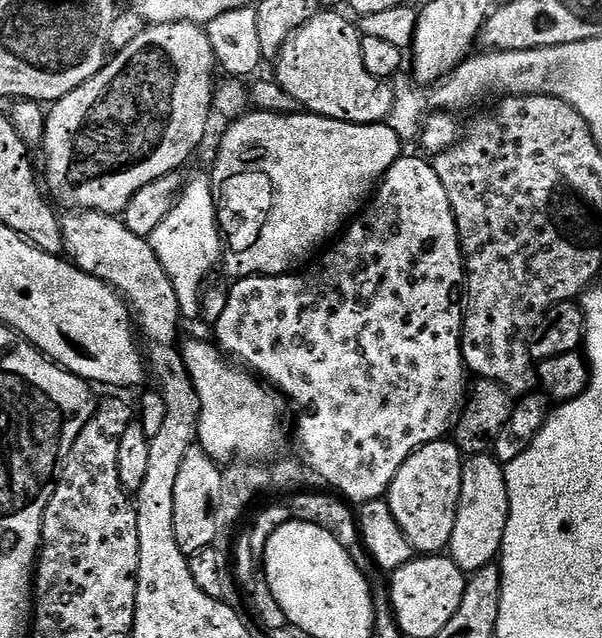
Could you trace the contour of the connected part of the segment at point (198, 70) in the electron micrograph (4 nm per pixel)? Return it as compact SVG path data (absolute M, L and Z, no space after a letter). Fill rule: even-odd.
M157 23L154 25L144 26L142 33L140 33L138 37L134 38L132 43L130 43L129 45L125 45L125 49L114 52L114 54L112 54L110 58L108 58L107 64L103 66L92 79L90 79L89 81L85 81L77 89L73 89L73 93L69 93L64 97L64 99L58 99L56 103L50 104L49 110L47 111L45 137L43 138L43 142L41 144L43 155L45 158L47 158L47 183L45 179L46 194L50 196L50 198L54 200L54 202L58 204L60 208L62 208L61 206L67 207L63 209L74 209L77 211L99 211L100 213L102 213L102 215L118 216L125 210L125 208L127 208L127 206L129 205L129 201L137 193L137 189L145 189L145 185L149 185L149 181L157 181L157 177L165 177L166 175L178 172L180 170L179 166L181 166L182 163L185 162L186 159L189 158L190 155L193 154L194 151L202 145L203 138L205 138L207 135L207 122L209 122L210 119L213 119L213 82L211 83L211 70L214 72L216 70L216 67L217 64L215 62L215 54L213 53L213 45L209 45L209 37L207 36L207 32L202 26L200 26L200 24Z

